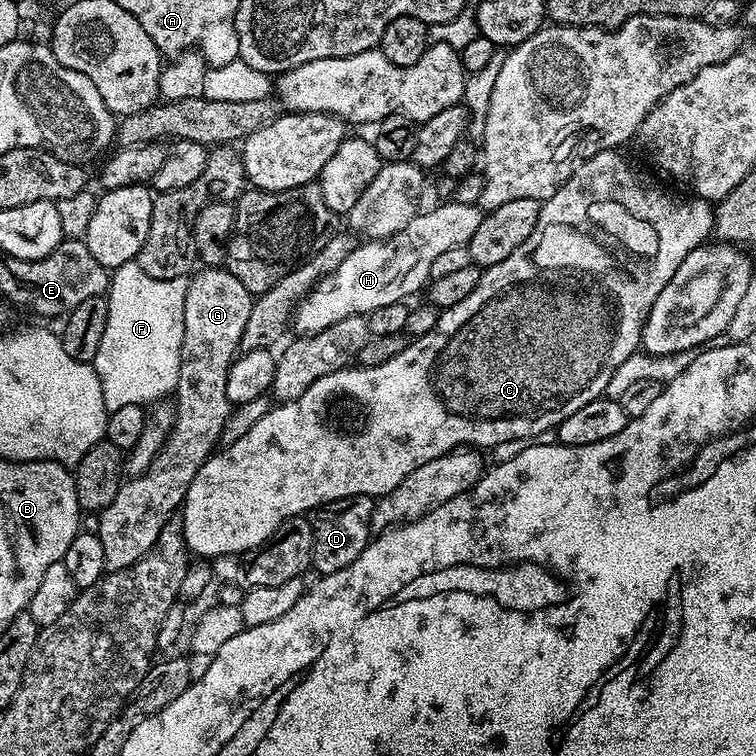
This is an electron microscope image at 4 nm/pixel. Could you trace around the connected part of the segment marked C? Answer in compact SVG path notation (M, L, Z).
M605 150L588 160L580 161L572 171L571 178L550 199L541 203L538 222L534 230L530 230L530 238L526 238L526 242L522 242L522 246L518 246L510 258L502 258L502 262L483 269L478 286L474 286L474 290L470 290L462 302L443 309L434 330L425 336L415 337L408 343L406 350L402 350L402 354L390 358L390 362L382 362L382 366L349 366L334 374L326 374L326 378L318 378L318 382L314 382L306 394L269 407L266 418L261 418L246 433L246 438L238 438L234 446L220 448L209 456L198 474L194 474L194 482L190 482L190 490L182 505L184 541L188 543L189 553L193 557L239 557L266 542L266 538L270 538L270 534L274 534L274 530L278 530L278 526L282 526L282 522L292 516L303 516L324 504L351 496L382 497L394 490L394 486L398 486L398 482L402 482L410 470L418 470L422 462L430 462L465 446L476 450L491 450L502 442L527 441L543 432L553 431L557 424L570 418L574 410L582 410L586 402L601 399L608 391L610 378L614 378L614 370L618 370L618 366L622 366L622 362L626 362L626 358L630 358L641 347L640 335L644 329L644 319L654 306L658 294L662 294L666 282L674 278L686 254L705 243L714 230L714 208L709 201L667 196L658 185L651 184L642 173L635 172L628 165L627 158L620 154L616 150Z

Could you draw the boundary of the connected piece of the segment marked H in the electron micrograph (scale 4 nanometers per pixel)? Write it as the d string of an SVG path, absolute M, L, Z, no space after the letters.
M455 202L437 203L437 208L429 212L421 211L398 234L389 240L369 240L353 247L352 253L326 278L322 278L310 290L310 294L300 304L294 313L295 331L302 336L312 336L315 332L326 330L326 326L334 326L334 322L342 322L342 318L351 316L368 316L380 306L389 306L390 303L407 301L416 291L423 289L430 280L430 266L438 259L438 254L450 250L454 246L465 246L470 238L474 238L474 230L483 222L485 213L477 205L460 205Z

